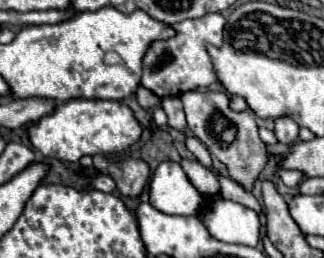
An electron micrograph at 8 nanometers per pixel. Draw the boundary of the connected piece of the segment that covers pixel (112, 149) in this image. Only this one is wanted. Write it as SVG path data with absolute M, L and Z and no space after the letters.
M71 99L65 105L57 105L55 113L43 117L41 121L37 121L31 129L29 129L29 139L31 143L45 155L45 157L57 157L61 161L79 161L85 155L115 155L125 151L127 147L131 147L133 143L139 141L143 129L139 125L139 121L135 119L133 111L121 103L121 101L105 101L105 99Z

